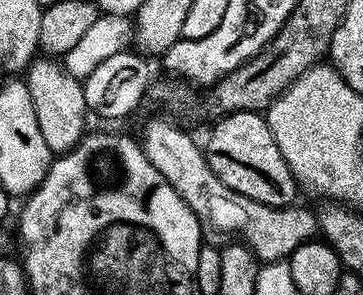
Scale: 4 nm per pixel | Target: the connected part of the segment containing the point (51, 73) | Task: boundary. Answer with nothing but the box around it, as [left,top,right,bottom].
[27,55,91,154]

